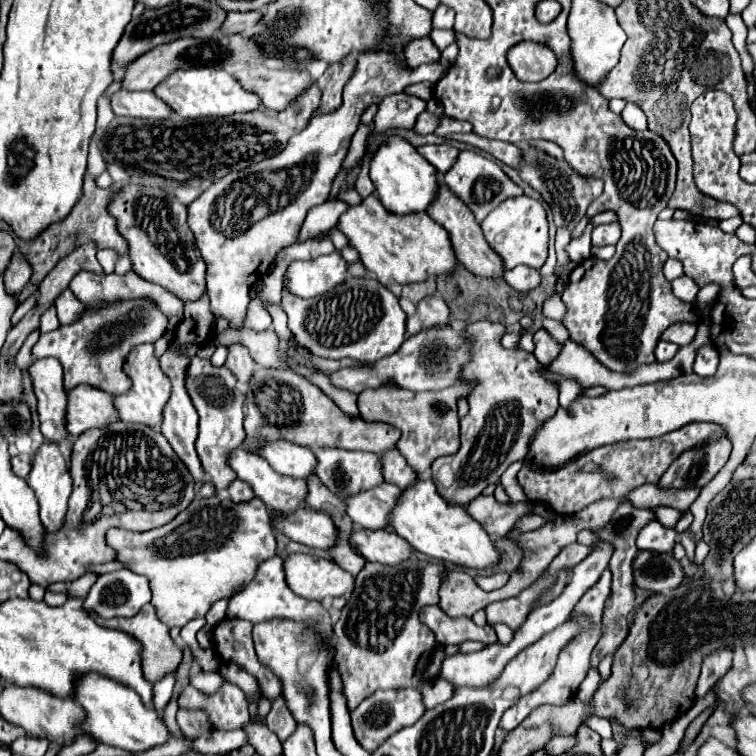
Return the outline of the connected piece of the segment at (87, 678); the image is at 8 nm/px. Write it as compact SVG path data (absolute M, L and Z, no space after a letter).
M88 673L76 681L74 697L88 713L88 719L86 719L82 731L92 735L100 743L120 747L130 753L142 753L152 747L160 747L168 739L172 739L172 733L166 727L166 723L162 721L162 717L158 715L156 707L146 707L142 703L140 695L136 691L132 691L130 687L124 687L122 683L116 683L108 677L96 675L96 673Z

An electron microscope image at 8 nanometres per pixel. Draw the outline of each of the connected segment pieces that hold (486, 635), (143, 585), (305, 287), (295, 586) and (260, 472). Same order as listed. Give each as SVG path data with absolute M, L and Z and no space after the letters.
M438 605L422 607L420 609L420 621L434 631L436 641L442 647L444 645L460 645L464 641L482 641L488 645L498 641L492 625L478 627L470 617L450 619L448 615L444 615L444 611L440 611Z
M120 569L98 577L84 599L84 609L104 617L132 617L148 601L148 579L130 569Z
M338 251L320 255L312 261L292 261L286 269L290 291L304 299L324 295L326 291L338 287L346 281L346 273L348 263Z
M296 553L284 561L288 587L310 601L326 601L354 591L354 577L332 559Z
M242 447L230 455L230 465L236 475L250 483L254 495L268 507L282 513L294 513L306 505L308 485L304 479L288 479L276 473L260 455L246 453Z

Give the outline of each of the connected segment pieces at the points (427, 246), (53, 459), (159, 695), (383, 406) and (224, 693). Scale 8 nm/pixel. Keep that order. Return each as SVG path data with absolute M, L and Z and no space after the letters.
M376 193L366 197L360 205L348 207L336 225L348 239L350 245L360 253L364 267L376 275L382 285L398 283L422 283L432 277L452 275L458 259L448 237L448 231L424 215L396 215L390 213L378 199Z
M44 443L38 449L38 453L34 453L32 471L28 475L28 485L38 497L40 519L42 519L44 529L48 533L58 533L64 527L64 519L68 513L68 499L72 493L72 479L70 479L70 473L66 469L66 461L64 461L60 447L52 447L52 443Z
M168 673L154 683L154 705L160 707L160 713L172 697L172 689L174 689L174 673Z
M386 383L378 389L362 391L358 395L358 409L360 417L366 421L382 421L398 427L402 431L398 451L418 473L424 473L436 457L452 455L458 451L460 439L458 439L456 401L458 397L466 397L468 389L470 389L468 385L456 383L454 387L440 391L410 391L394 383Z
M224 681L224 685L214 695L202 695L192 685L186 685L178 699L178 705L190 709L204 709L210 717L212 727L224 731L240 729L250 719L246 695L228 681Z

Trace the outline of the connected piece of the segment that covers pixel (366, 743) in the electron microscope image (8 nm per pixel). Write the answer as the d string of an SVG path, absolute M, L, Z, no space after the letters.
M386 689L386 691L374 691L370 697L366 697L350 715L352 715L352 729L358 743L368 751L376 751L390 735L398 733L404 727L414 725L424 715L424 705L420 703L420 691L418 689Z

